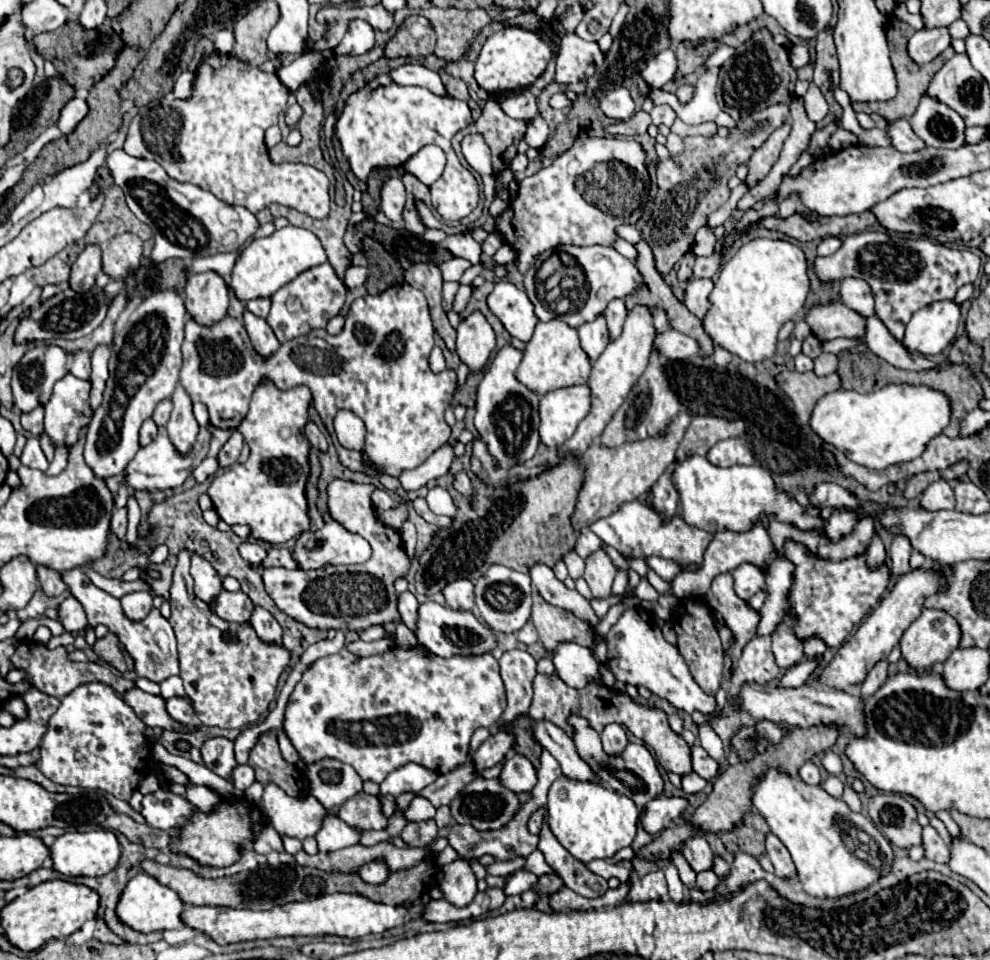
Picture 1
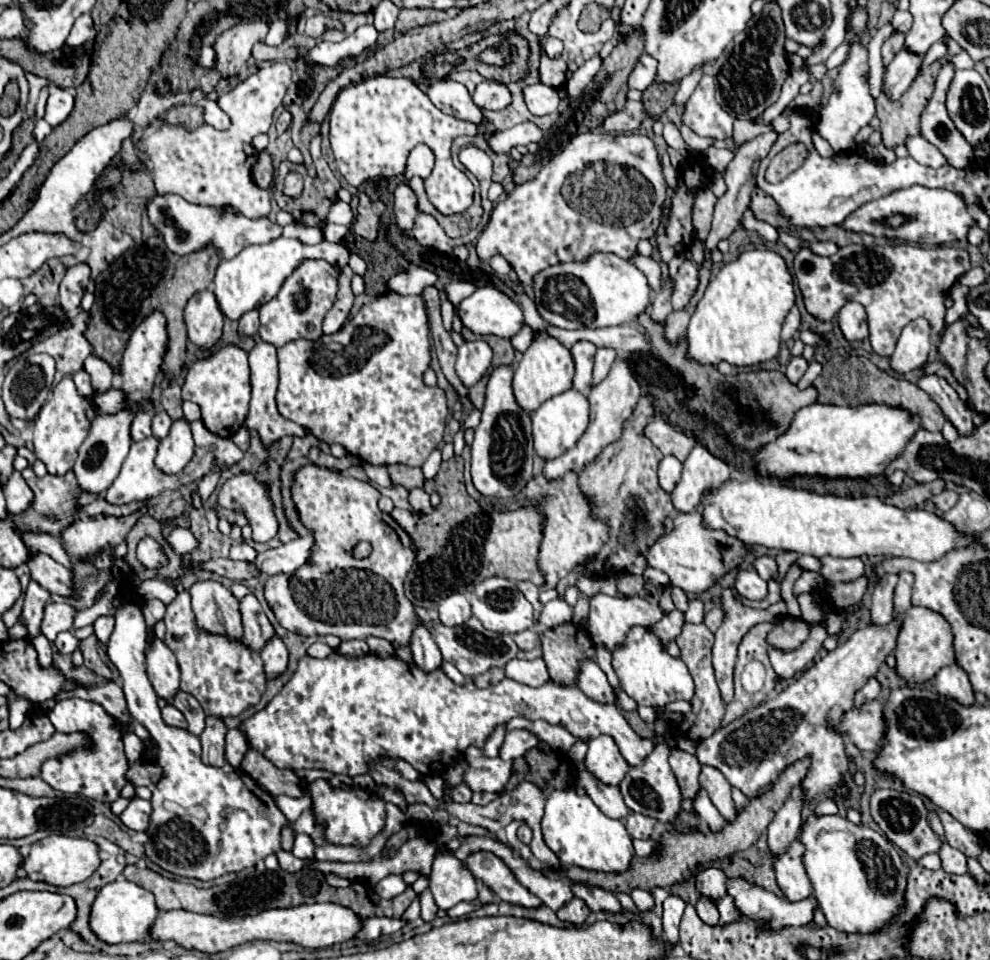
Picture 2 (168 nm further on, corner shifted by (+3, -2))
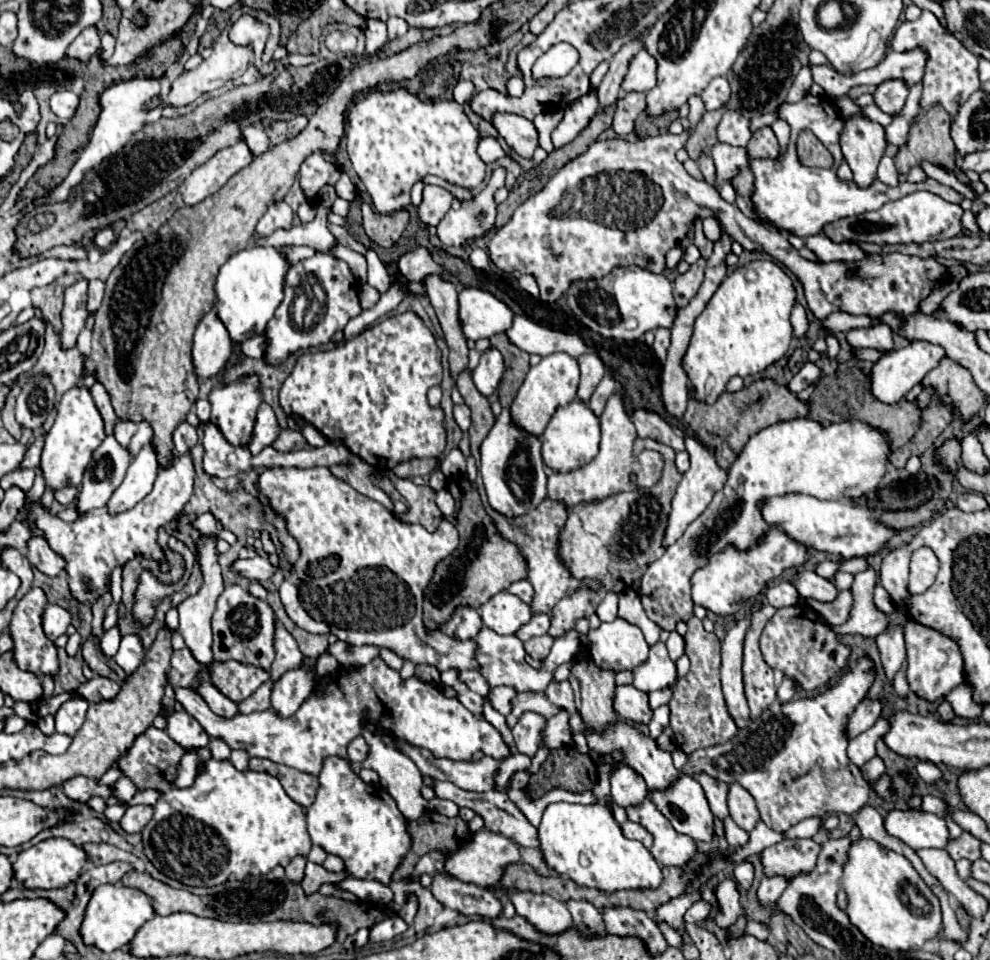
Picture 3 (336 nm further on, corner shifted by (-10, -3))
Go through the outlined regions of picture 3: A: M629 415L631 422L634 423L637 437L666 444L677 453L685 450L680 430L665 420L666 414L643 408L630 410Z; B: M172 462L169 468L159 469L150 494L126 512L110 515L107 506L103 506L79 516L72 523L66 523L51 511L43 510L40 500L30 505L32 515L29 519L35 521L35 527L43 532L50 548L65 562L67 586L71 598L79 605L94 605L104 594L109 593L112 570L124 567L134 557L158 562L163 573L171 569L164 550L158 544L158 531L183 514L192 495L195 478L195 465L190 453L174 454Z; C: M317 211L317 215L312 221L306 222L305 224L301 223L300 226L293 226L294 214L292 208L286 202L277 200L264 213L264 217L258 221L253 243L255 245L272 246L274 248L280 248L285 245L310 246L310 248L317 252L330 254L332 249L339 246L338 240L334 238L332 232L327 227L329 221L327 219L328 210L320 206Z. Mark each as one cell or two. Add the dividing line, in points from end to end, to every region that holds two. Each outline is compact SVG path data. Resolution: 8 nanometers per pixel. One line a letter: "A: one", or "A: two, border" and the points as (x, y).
A: one
B: one
C: two, border (292, 227), (275, 229), (268, 236), (254, 240)

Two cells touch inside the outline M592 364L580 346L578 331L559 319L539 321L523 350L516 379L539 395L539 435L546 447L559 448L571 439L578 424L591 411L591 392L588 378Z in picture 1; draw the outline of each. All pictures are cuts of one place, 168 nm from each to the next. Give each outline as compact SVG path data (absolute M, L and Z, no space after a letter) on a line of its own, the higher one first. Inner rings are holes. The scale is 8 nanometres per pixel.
M556 319L538 322L532 339L525 345L521 363L515 374L520 383L541 397L555 389L587 384L591 367L588 355L580 346L578 331Z
M588 384L555 389L539 398L540 442L546 447L559 448L571 439L578 424L591 411Z

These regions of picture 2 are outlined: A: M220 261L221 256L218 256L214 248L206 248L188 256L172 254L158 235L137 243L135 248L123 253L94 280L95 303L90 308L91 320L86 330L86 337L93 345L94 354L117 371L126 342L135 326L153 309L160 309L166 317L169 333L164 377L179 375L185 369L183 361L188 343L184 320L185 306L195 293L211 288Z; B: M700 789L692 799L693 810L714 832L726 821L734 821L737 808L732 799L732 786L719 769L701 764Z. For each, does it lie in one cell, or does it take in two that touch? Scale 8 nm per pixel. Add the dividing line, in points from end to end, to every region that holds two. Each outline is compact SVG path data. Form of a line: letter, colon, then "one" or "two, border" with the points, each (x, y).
A: one
B: two, border (700, 788), (707, 793), (712, 804), (726, 820)

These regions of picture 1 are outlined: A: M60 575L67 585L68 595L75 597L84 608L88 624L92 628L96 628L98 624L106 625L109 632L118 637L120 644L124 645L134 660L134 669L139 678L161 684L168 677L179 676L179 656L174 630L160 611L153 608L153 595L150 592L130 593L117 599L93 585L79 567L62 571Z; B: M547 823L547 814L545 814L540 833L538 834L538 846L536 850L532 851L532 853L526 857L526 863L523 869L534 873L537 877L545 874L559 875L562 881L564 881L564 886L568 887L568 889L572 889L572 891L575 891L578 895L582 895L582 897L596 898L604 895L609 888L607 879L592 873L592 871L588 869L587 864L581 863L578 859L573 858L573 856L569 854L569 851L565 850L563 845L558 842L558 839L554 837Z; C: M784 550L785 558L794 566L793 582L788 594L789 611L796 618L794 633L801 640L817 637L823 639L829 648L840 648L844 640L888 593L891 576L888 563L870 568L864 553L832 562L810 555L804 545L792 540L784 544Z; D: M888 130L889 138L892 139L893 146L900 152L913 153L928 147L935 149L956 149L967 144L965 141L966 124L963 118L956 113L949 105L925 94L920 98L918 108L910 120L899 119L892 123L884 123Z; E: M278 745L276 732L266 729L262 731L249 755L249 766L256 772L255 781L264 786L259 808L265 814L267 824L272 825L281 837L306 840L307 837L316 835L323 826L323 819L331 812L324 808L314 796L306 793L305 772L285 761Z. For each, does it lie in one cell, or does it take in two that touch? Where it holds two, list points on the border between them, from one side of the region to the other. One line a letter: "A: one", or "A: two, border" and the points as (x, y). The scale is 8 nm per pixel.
A: two, border (119, 599), (123, 613), (134, 621), (142, 620), (153, 608)
B: two, border (537, 847), (545, 862), (556, 874)
C: one
D: two, border (909, 120), (911, 128), (927, 145)
E: two, border (264, 786), (269, 782), (273, 782), (291, 796), (300, 797), (306, 794)

